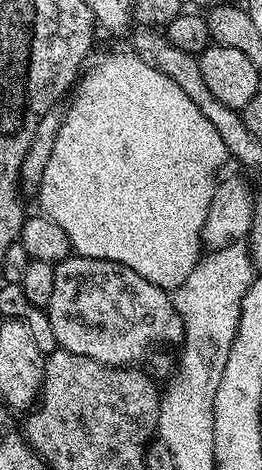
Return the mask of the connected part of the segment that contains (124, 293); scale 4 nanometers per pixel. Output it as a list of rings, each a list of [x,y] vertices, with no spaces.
[[[75,254],[63,260],[54,270],[54,294],[47,309],[54,338],[63,351],[90,358],[110,368],[143,365],[143,360],[152,360],[146,365],[153,377],[168,378],[178,364],[178,349],[184,343],[184,323],[172,304],[172,296],[154,282],[146,282],[142,274],[134,274],[126,266],[109,260],[86,258]]]

